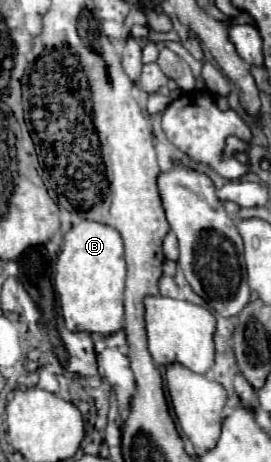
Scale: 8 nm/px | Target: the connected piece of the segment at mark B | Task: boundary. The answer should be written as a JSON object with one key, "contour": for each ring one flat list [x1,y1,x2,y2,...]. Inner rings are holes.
{"contour":[[80,221,66,237,55,262,54,285,68,331,112,335,124,323,124,245,118,231,94,221]]}

